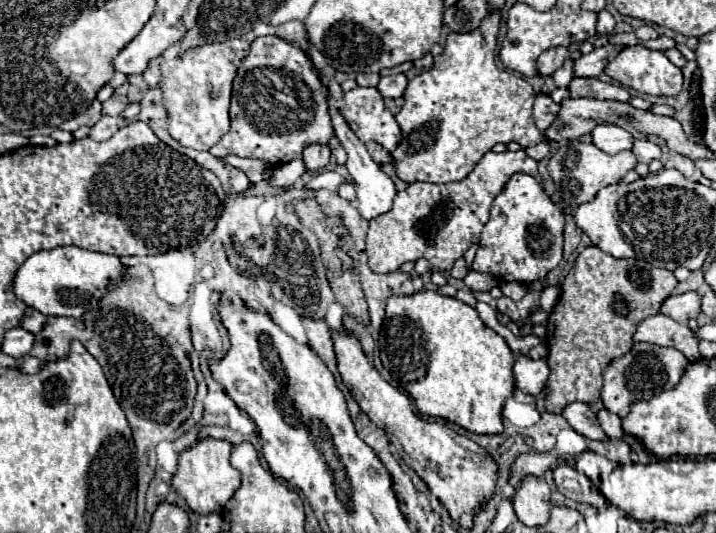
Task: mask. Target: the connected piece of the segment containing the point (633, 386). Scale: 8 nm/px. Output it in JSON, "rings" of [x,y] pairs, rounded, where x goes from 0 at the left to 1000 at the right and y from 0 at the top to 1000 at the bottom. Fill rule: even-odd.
{"rings":[[[888,642],[877,664],[855,679],[844,698],[841,728],[844,765],[852,769],[855,777],[863,777],[866,784],[874,784],[885,754],[908,750],[919,743],[925,732],[939,732],[950,717],[961,683],[964,683],[961,672],[944,653],[925,653],[902,642]]]}

